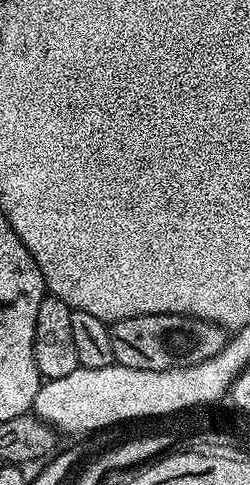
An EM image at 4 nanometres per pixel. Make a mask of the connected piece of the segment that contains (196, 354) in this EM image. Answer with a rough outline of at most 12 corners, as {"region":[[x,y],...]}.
{"region":[[186,315],[111,322],[122,367],[181,369],[214,359],[229,330]]}

